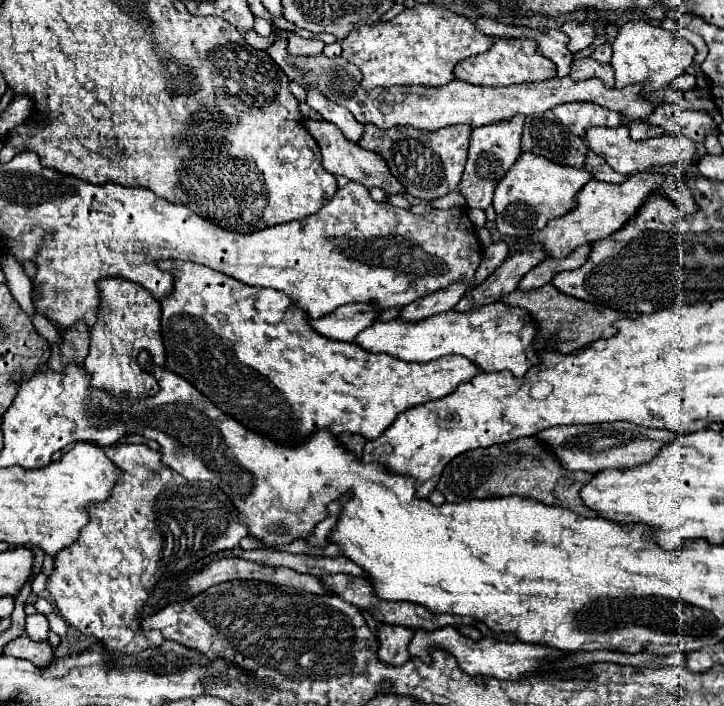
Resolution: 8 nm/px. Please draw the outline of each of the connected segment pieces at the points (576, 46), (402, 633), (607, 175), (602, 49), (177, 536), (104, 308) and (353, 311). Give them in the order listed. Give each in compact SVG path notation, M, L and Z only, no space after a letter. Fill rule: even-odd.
M568 21L562 25L562 31L570 37L570 43L568 43L568 49L572 53L578 53L586 47L590 47L596 39L596 31L592 25L588 23L578 23L578 21Z
M380 625L378 627L378 657L388 665L404 665L410 659L408 645L414 637L412 629L404 629L400 625Z
M588 151L586 155L586 169L594 173L594 179L604 179L608 183L622 183L626 179L626 175L616 173L600 155L596 155L594 151Z
M604 43L604 45L598 45L592 53L590 53L592 59L600 61L600 63L610 63L610 57L612 57L612 47L610 43Z
M118 443L108 449L104 447L104 451L122 475L106 501L88 505L90 521L82 527L80 537L56 555L46 589L52 593L60 615L84 635L102 639L114 653L140 653L164 643L160 633L140 629L138 621L140 607L148 599L156 581L178 575L210 553L234 549L240 539L248 535L248 529L236 521L236 509L220 487L208 481L186 481L176 471L168 469L162 463L160 453L152 451L148 445Z
M106 277L98 281L100 305L96 323L90 327L90 351L84 367L92 373L92 387L104 389L112 395L128 393L130 399L156 393L160 387L152 375L142 373L136 357L140 351L148 351L156 365L164 365L164 343L160 335L160 301L152 297L148 289L138 283Z
M352 303L342 305L334 313L322 319L310 319L312 327L318 329L324 337L336 341L354 341L360 331L370 327L380 315L380 309L372 303Z

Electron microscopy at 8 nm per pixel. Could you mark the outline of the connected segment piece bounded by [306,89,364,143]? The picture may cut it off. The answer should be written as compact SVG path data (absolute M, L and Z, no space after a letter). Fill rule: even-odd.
M316 89L312 93L308 93L308 101L306 101L312 109L316 109L326 121L334 123L344 137L348 137L348 141L358 143L362 133L364 133L364 125L360 125L352 113L348 113L348 109L340 107L340 105L332 105L326 97L320 97L320 93L316 93Z

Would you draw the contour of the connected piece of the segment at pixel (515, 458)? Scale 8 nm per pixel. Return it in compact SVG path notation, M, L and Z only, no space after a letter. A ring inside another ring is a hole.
M522 437L504 445L492 445L486 449L476 449L454 457L440 475L436 491L440 491L448 503L462 503L468 499L488 499L488 497L506 497L520 495L538 499L546 505L558 505L570 509L582 517L598 517L596 511L590 511L580 499L580 487L590 481L590 473L566 471L552 457L548 447L538 443L532 437Z

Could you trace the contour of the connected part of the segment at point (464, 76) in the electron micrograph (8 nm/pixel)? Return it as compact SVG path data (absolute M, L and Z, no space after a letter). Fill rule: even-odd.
M496 39L496 43L480 55L468 57L460 61L454 69L456 79L472 83L472 85L486 85L486 87L508 87L518 83L534 83L534 81L546 81L556 77L556 65L548 57L544 57L538 51L538 45L534 39Z

